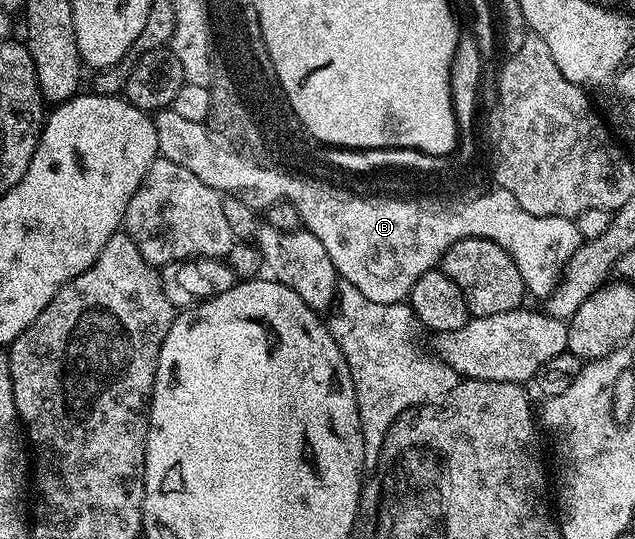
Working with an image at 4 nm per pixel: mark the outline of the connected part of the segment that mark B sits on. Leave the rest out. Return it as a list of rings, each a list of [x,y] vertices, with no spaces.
[[[246,164],[246,174],[200,174],[200,182],[206,182],[206,186],[215,189],[216,192],[225,195],[239,194],[244,196],[249,204],[261,205],[274,204],[286,200],[298,210],[301,225],[322,246],[326,246],[326,251],[330,252],[336,264],[339,264],[336,275],[341,281],[350,286],[354,286],[370,302],[386,302],[387,304],[399,304],[407,301],[412,295],[414,282],[422,274],[433,271],[441,263],[442,257],[450,246],[459,240],[465,240],[468,232],[474,234],[474,238],[483,238],[502,246],[510,258],[514,258],[514,266],[518,266],[518,274],[522,274],[522,282],[527,295],[541,296],[547,298],[552,295],[562,273],[568,266],[568,260],[576,253],[582,243],[579,226],[575,219],[567,216],[539,216],[530,214],[522,210],[522,206],[510,194],[510,190],[499,186],[493,187],[493,192],[488,192],[485,196],[477,195],[468,208],[468,222],[462,220],[446,220],[444,216],[428,216],[426,212],[414,212],[416,208],[400,208],[398,204],[373,203],[371,201],[351,201],[349,197],[338,196],[326,192],[316,184],[300,184],[300,180],[288,180],[288,176],[276,176],[276,172],[260,172],[260,168],[252,168],[252,164]]]

